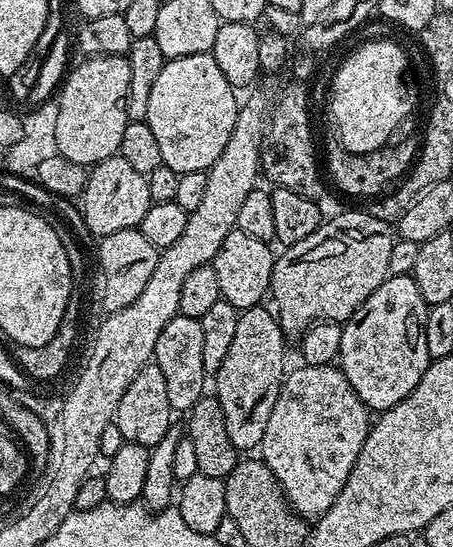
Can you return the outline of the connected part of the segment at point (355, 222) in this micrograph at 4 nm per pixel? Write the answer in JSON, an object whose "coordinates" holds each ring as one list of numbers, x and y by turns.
{"coordinates":[[367,209,361,211,345,211,342,215,337,215,333,220,322,222,311,237,303,237,295,245,284,248,273,260,273,272,271,273,271,299,277,302,275,314,281,323,281,329,286,336,300,336,312,323,339,323,344,324,345,320,350,319,383,285,383,281,388,279,389,266,391,265,391,249,395,242,395,231,387,221,379,221]]}

